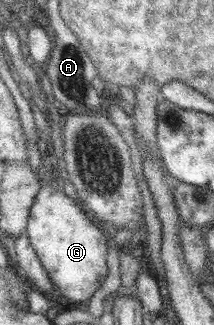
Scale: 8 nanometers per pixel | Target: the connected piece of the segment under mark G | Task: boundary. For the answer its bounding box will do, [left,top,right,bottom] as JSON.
[26,182,110,305]

